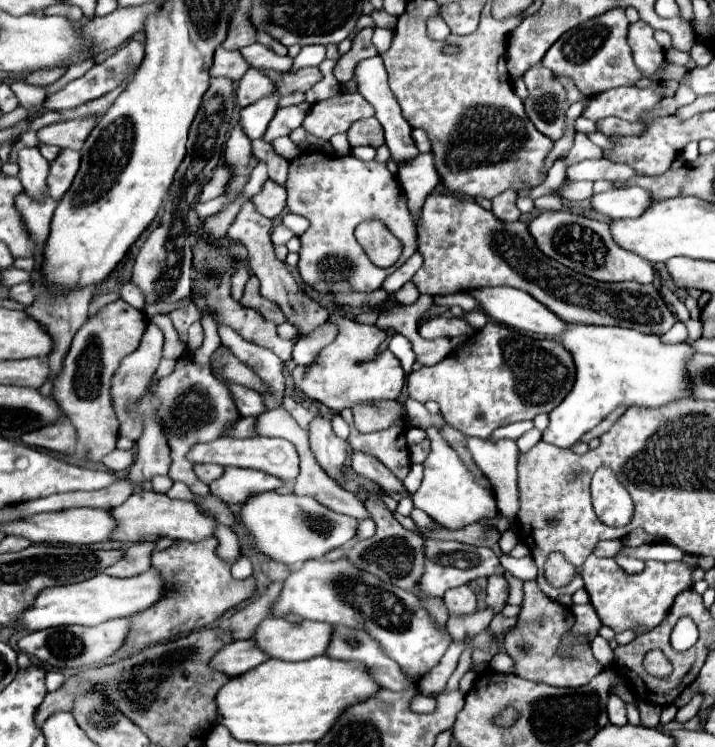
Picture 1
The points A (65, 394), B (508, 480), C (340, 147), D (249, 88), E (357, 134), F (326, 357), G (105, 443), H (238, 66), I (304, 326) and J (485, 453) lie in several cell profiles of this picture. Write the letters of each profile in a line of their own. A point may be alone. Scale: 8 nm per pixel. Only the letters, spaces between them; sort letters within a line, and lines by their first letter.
A G
B J
C
D
E
F
H
I

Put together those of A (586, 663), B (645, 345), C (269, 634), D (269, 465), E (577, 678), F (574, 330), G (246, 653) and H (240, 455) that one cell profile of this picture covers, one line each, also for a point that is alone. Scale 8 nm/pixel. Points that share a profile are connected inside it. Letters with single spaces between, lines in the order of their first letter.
A E
B F
C
D H
G

